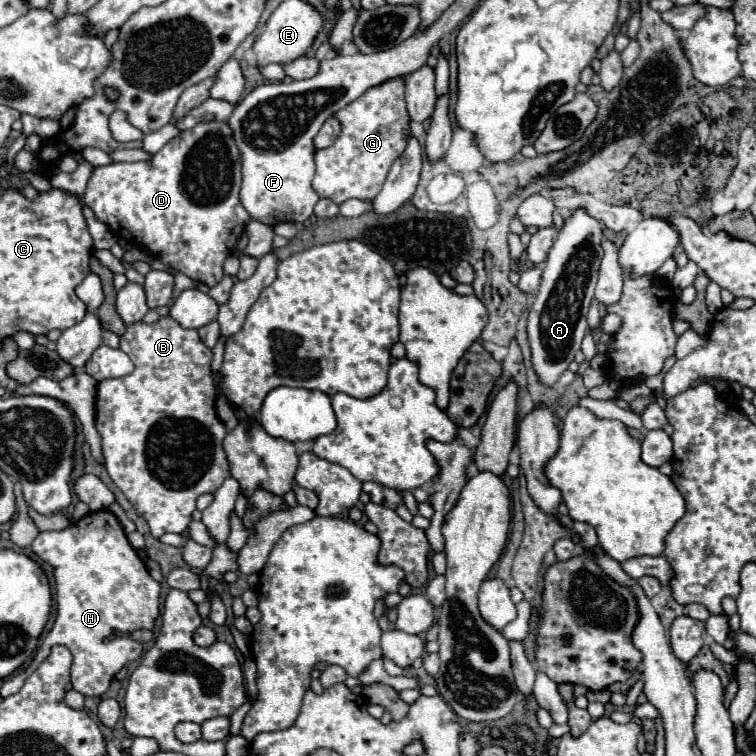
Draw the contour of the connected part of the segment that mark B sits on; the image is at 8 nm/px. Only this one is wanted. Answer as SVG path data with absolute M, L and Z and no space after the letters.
M170 315L160 317L154 323L140 323L138 321L138 323L126 325L126 333L120 337L120 349L131 358L135 364L135 369L130 375L126 375L126 377L120 377L120 379L114 379L114 381L100 381L98 383L96 429L98 429L100 437L102 437L102 455L104 455L104 467L106 467L108 475L120 487L120 491L128 497L128 501L136 507L136 511L148 521L152 537L160 539L164 535L164 531L184 531L186 527L180 529L180 523L190 523L192 521L192 511L196 509L196 497L200 497L204 493L216 493L220 489L220 485L224 483L224 479L230 475L226 453L222 449L222 439L224 439L224 435L228 431L222 425L222 421L216 417L216 409L214 409L216 387L214 387L212 371L210 371L212 351L200 341L196 329L184 329L184 327L180 327Z

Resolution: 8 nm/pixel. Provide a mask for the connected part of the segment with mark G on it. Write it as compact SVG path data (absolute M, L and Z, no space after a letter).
M390 79L378 87L368 89L362 97L346 105L336 113L338 121L342 123L342 133L336 139L334 145L328 149L316 151L316 175L312 181L312 187L320 197L332 199L336 205L344 203L346 199L374 199L386 179L386 173L396 157L402 155L406 147L406 139L410 133L410 117L406 111L406 101L404 101L404 79Z

